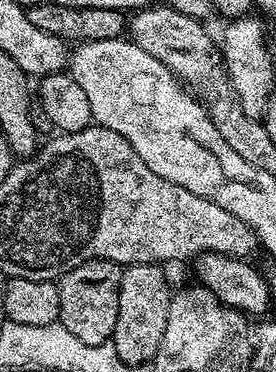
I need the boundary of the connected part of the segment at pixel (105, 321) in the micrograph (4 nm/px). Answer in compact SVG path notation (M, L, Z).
M95 260L76 266L58 279L59 324L82 346L103 346L112 339L118 320L121 271L116 262Z

